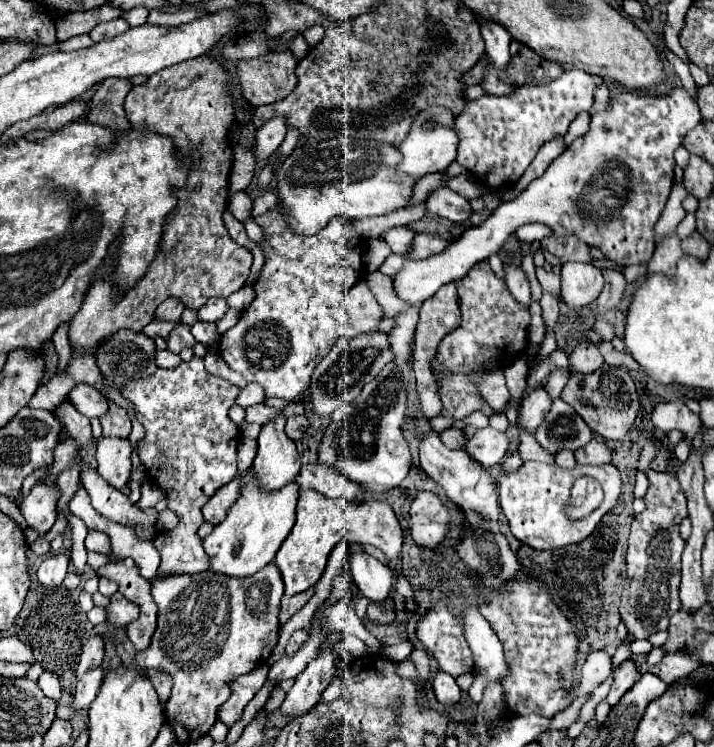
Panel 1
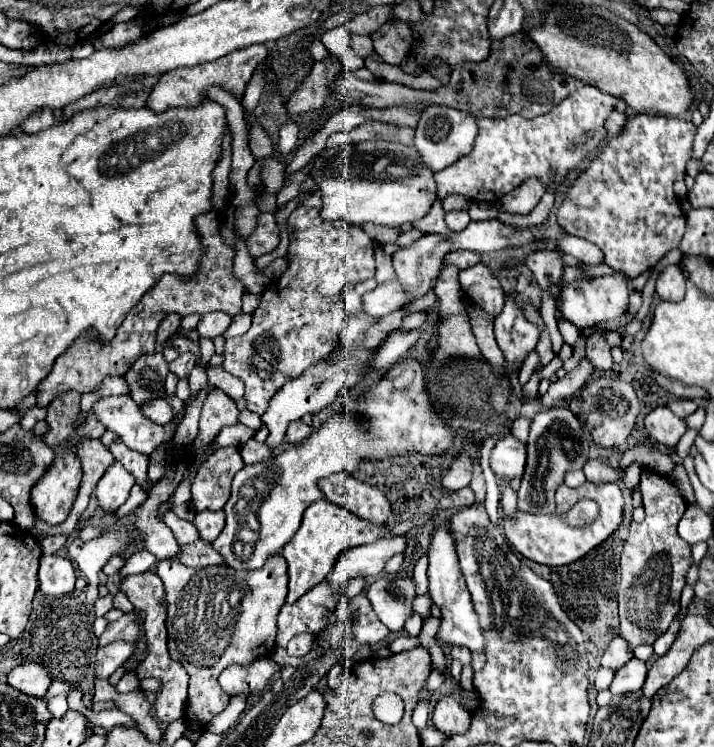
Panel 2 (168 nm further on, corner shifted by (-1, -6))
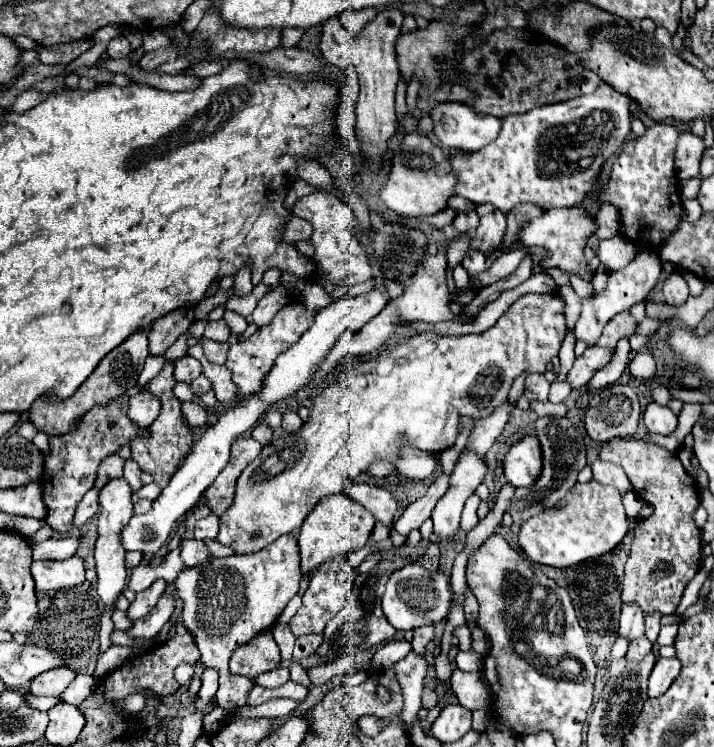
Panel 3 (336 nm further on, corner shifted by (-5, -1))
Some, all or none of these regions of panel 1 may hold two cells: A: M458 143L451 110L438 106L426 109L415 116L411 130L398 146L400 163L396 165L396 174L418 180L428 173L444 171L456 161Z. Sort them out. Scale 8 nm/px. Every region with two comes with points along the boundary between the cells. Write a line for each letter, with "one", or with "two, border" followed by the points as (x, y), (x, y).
A: one

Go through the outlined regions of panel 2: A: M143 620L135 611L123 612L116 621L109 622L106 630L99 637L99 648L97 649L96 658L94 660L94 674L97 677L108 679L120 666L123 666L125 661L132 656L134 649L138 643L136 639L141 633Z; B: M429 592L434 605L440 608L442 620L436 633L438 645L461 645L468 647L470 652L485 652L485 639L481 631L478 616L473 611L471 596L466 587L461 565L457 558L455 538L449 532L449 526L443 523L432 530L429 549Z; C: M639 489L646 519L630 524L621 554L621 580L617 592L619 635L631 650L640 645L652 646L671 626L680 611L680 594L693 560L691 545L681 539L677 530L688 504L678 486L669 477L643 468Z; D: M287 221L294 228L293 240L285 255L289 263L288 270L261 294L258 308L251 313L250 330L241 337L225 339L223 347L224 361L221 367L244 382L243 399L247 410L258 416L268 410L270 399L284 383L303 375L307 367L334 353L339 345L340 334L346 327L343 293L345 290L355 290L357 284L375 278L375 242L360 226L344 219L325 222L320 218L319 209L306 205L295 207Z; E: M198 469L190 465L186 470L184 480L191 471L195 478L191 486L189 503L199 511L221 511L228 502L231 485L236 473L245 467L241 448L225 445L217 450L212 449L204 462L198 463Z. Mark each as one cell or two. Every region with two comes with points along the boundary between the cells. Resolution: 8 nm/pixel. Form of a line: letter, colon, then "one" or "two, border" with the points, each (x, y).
A: two, border (135, 640), (113, 640), (99, 647)
B: one
C: one
D: one
E: one

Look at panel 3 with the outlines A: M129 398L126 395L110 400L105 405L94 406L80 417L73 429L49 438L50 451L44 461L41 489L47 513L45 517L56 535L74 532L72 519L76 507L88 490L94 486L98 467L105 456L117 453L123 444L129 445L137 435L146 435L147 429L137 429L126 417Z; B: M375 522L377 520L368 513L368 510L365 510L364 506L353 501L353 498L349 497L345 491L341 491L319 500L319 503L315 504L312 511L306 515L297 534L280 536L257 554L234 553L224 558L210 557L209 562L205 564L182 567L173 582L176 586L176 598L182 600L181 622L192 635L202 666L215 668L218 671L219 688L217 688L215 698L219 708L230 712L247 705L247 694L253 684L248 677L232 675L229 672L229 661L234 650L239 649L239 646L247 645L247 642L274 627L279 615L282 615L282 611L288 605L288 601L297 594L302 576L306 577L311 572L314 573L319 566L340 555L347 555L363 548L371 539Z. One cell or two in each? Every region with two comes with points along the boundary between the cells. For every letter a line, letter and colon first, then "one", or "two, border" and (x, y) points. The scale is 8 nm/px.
A: one
B: two, border (296, 534), (299, 569), (303, 575)

